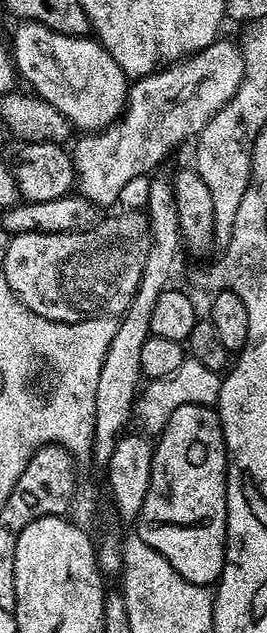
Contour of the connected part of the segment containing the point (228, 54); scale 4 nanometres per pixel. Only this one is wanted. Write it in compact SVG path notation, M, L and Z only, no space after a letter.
M216 40L212 46L198 50L179 62L172 62L153 74L145 74L130 87L127 105L119 119L106 130L83 136L73 149L73 161L77 175L77 190L87 201L97 208L115 206L121 196L121 188L133 180L133 176L150 175L151 169L174 146L182 144L186 138L194 139L205 128L205 124L237 92L243 79L243 51L231 42Z

